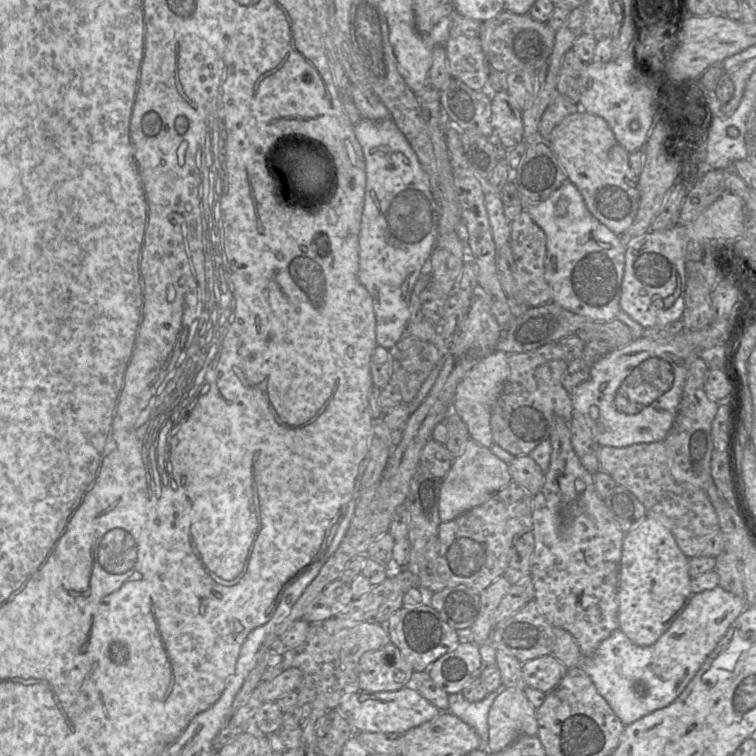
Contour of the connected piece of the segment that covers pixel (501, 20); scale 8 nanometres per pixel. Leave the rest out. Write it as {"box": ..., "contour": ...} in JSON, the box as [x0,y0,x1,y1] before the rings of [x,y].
{"box":[480,10,555,74],"contour":[[[507,10],[482,22],[480,28],[481,46],[491,69],[507,74],[523,69],[538,73],[553,50],[554,40],[555,31],[548,23],[539,22],[528,14],[519,15]]]}

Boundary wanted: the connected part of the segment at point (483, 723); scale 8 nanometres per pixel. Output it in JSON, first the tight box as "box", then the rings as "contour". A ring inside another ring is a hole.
{"box":[448,688,502,750],"contour":[[[502,688],[487,694],[480,702],[467,701],[462,693],[448,695],[448,711],[475,730],[481,740],[481,748],[487,750],[488,713]]]}

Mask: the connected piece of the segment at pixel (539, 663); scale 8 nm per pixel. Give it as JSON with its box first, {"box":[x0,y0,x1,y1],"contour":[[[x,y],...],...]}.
{"box":[522,655,568,693],"contour":[[[545,655],[522,663],[522,674],[527,687],[548,693],[567,673],[568,668],[553,655]]]}

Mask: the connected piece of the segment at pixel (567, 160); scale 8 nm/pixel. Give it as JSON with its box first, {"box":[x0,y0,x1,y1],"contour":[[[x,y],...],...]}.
{"box":[548,110,639,235],"contour":[[[579,110],[562,120],[548,139],[552,150],[565,170],[568,180],[581,193],[591,215],[617,235],[633,223],[639,207],[638,177],[629,166],[629,153],[618,143],[608,123],[600,116]]]}

